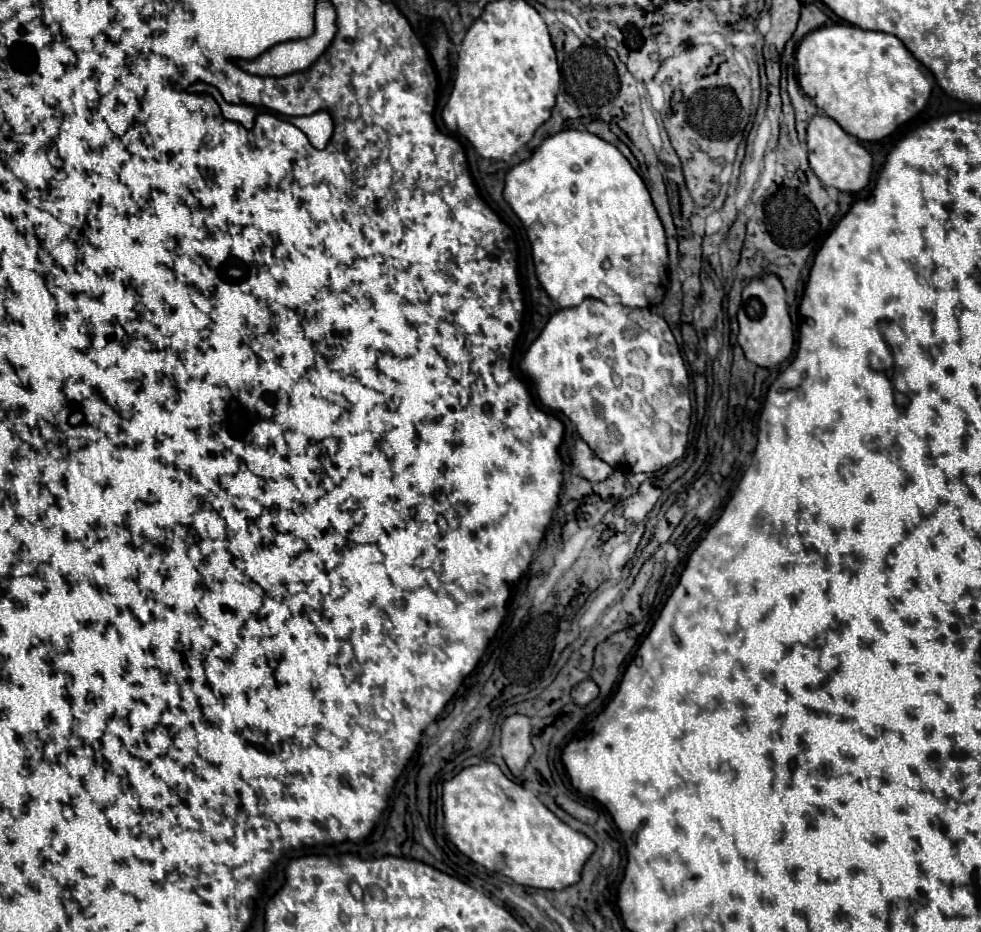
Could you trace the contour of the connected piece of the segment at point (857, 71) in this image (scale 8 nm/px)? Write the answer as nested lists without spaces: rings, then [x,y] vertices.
[[[846,23],[820,27],[808,33],[796,49],[796,63],[798,81],[804,93],[824,115],[834,119],[848,135],[854,135],[860,141],[880,141],[892,135],[900,125],[924,109],[936,83],[934,75],[904,47],[898,37],[882,31],[864,31]]]

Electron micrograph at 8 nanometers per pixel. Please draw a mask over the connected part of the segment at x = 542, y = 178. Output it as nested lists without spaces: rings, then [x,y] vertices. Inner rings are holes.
[[[560,131],[552,137],[546,137],[540,145],[540,149],[526,159],[524,163],[512,167],[506,175],[506,187],[504,187],[504,199],[506,203],[514,209],[514,213],[518,215],[518,219],[522,221],[528,241],[532,245],[532,261],[534,261],[534,269],[536,269],[536,277],[540,281],[540,285],[544,287],[544,291],[550,295],[552,301],[556,301],[560,307],[576,307],[580,305],[586,297],[594,297],[613,301],[613,303],[622,303],[624,307],[654,307],[662,301],[664,297],[664,289],[666,289],[666,273],[668,273],[668,249],[666,249],[666,235],[664,235],[664,227],[658,219],[658,213],[652,205],[650,193],[644,185],[644,181],[640,179],[640,175],[632,169],[632,165],[628,163],[628,159],[610,143],[606,143],[604,139],[588,133],[588,131]]]

